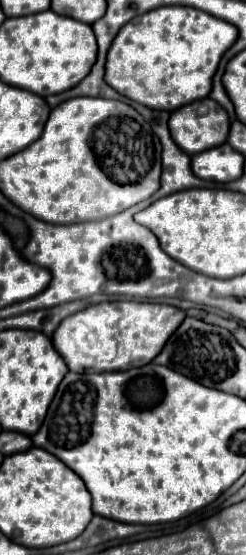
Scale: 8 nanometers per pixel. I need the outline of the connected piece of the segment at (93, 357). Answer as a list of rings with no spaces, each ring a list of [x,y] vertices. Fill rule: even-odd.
[[[105,301],[65,317],[53,333],[53,343],[65,359],[69,371],[123,371],[151,363],[161,353],[165,341],[183,323],[183,319],[185,311],[173,305]]]

